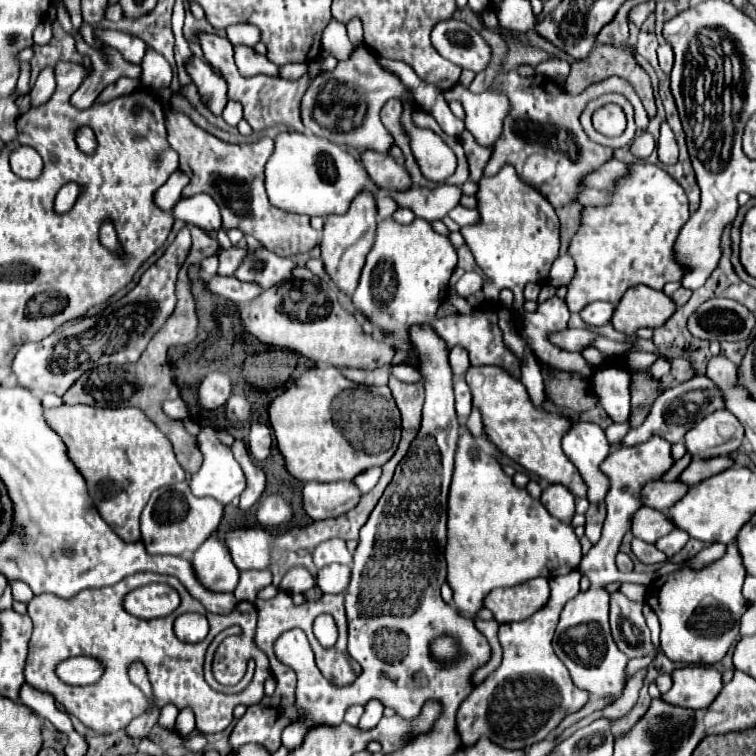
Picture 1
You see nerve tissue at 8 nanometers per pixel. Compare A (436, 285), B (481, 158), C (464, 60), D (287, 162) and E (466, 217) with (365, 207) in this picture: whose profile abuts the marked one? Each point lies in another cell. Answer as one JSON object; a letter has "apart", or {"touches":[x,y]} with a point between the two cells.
{"A":{"touches":[365,259]},"B":"apart","C":"apart","D":{"touches":[349,203]},"E":"apart"}

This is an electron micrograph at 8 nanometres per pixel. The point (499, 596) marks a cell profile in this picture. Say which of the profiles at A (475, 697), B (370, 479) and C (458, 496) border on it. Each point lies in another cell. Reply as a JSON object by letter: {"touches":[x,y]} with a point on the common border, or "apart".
{"A":{"touches":[534,612]},"B":"apart","C":{"touches":[512,586]}}

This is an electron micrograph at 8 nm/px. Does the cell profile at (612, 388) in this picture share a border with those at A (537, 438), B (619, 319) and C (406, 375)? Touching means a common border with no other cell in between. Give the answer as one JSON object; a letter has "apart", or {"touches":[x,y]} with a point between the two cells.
{"A":"apart","B":"apart","C":"apart"}

